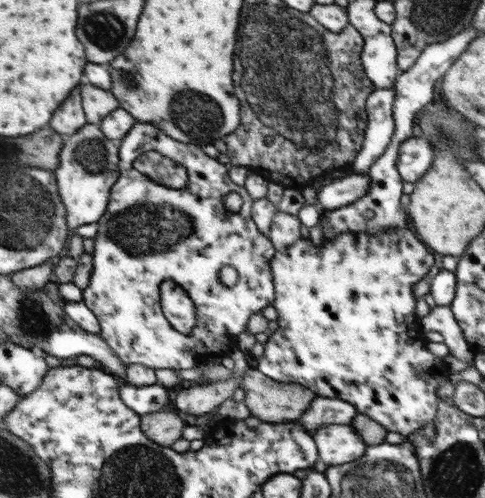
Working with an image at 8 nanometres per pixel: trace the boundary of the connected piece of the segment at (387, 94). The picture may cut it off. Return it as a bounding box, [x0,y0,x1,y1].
[348,87,395,174]

